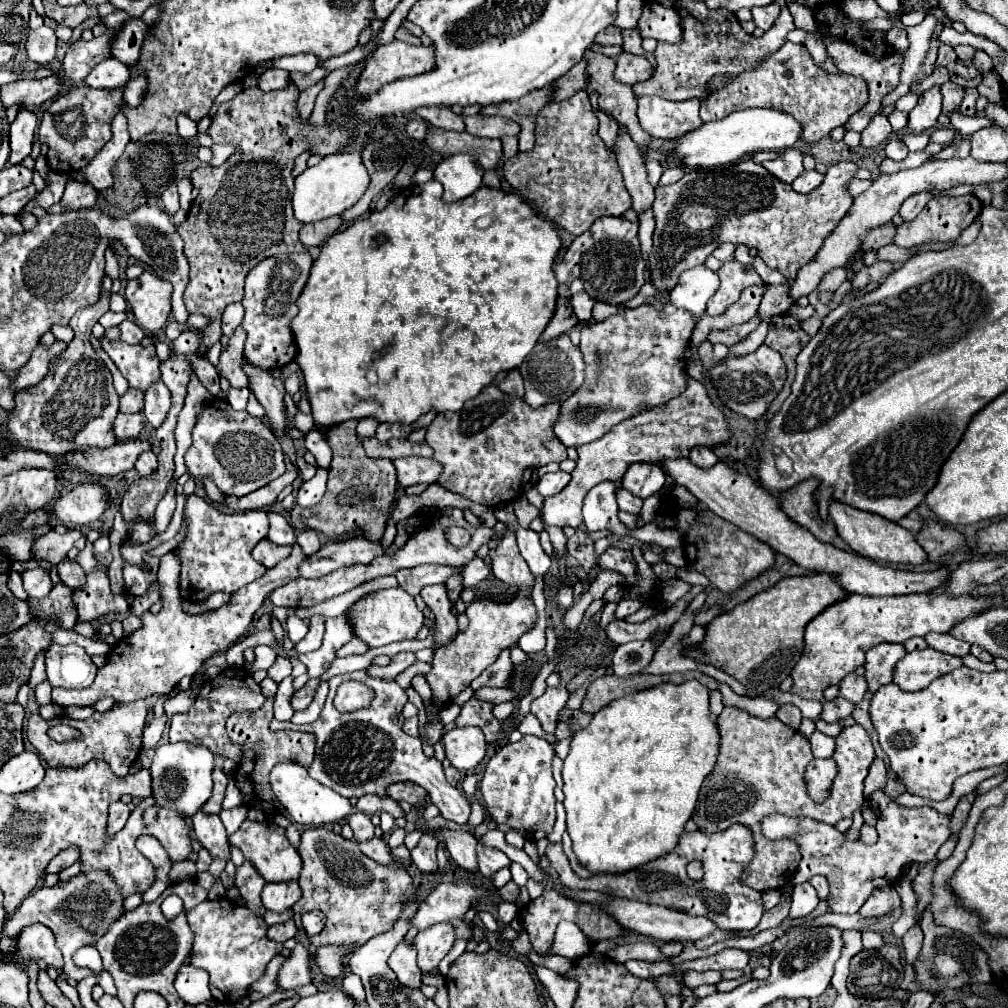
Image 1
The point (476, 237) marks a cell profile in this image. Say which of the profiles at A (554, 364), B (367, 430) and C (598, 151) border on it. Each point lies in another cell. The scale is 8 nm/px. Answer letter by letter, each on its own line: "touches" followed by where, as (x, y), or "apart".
A: touches (527, 354)
B: touches (369, 418)
C: touches (549, 220)

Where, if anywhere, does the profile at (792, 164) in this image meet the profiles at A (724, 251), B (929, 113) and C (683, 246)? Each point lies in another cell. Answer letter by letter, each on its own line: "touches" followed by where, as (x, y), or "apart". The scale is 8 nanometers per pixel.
A: apart
B: apart
C: touches (775, 175)

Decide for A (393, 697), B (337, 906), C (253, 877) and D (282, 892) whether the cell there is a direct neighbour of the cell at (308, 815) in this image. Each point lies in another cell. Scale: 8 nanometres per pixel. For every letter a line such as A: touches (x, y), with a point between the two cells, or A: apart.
A: touches (326, 785)
B: touches (317, 827)
C: apart
D: apart

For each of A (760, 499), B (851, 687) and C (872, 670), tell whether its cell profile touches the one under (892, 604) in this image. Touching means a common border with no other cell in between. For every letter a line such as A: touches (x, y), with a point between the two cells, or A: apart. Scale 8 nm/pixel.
A: touches (889, 596)
B: touches (844, 677)
C: touches (876, 645)

